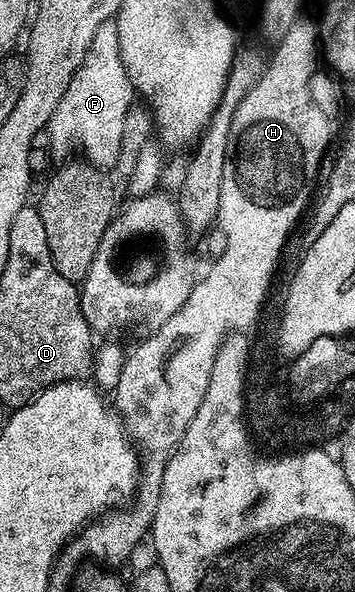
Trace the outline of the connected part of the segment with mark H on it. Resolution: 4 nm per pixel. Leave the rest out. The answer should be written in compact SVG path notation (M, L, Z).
M301 18L293 22L293 26L289 26L288 32L285 33L285 38L277 41L274 45L275 53L270 53L269 63L261 78L255 83L253 90L249 90L249 94L241 98L241 106L237 106L237 114L233 114L231 145L227 147L225 178L221 178L221 198L217 217L217 227L225 234L224 254L210 261L211 269L204 276L202 273L196 279L195 285L191 287L189 298L181 306L181 310L177 310L177 314L173 314L169 322L154 329L148 335L151 336L148 340L141 341L132 352L130 350L126 353L120 380L113 389L114 411L128 437L133 441L141 461L139 482L135 489L133 503L130 505L132 508L127 512L127 520L99 518L88 523L75 539L65 545L61 553L62 563L64 560L65 563L71 564L84 556L87 562L94 562L96 565L115 570L118 569L118 564L123 564L130 558L131 551L142 540L144 543L145 537L151 531L153 518L157 514L157 498L161 498L161 482L165 474L165 466L173 450L181 442L189 422L193 422L193 414L197 414L205 398L209 374L213 370L213 358L217 358L217 350L221 342L229 335L246 333L248 331L246 328L260 319L260 313L265 308L263 299L267 296L271 275L279 264L279 255L281 257L284 255L285 245L312 199L313 189L321 172L320 164L333 140L331 120L322 112L324 109L313 102L313 95L310 92L310 79L321 64L321 41L316 21L307 19Z

